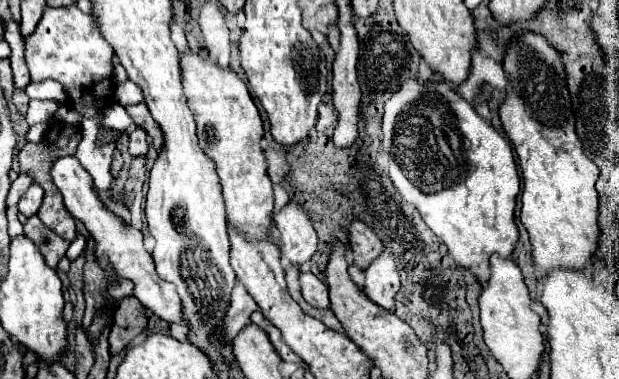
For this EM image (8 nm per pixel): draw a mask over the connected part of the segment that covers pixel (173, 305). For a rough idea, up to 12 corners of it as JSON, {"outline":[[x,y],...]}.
{"outline":[[74,156],[50,166],[68,212],[96,240],[102,268],[166,322],[180,298],[158,278],[142,232],[104,208]]}

